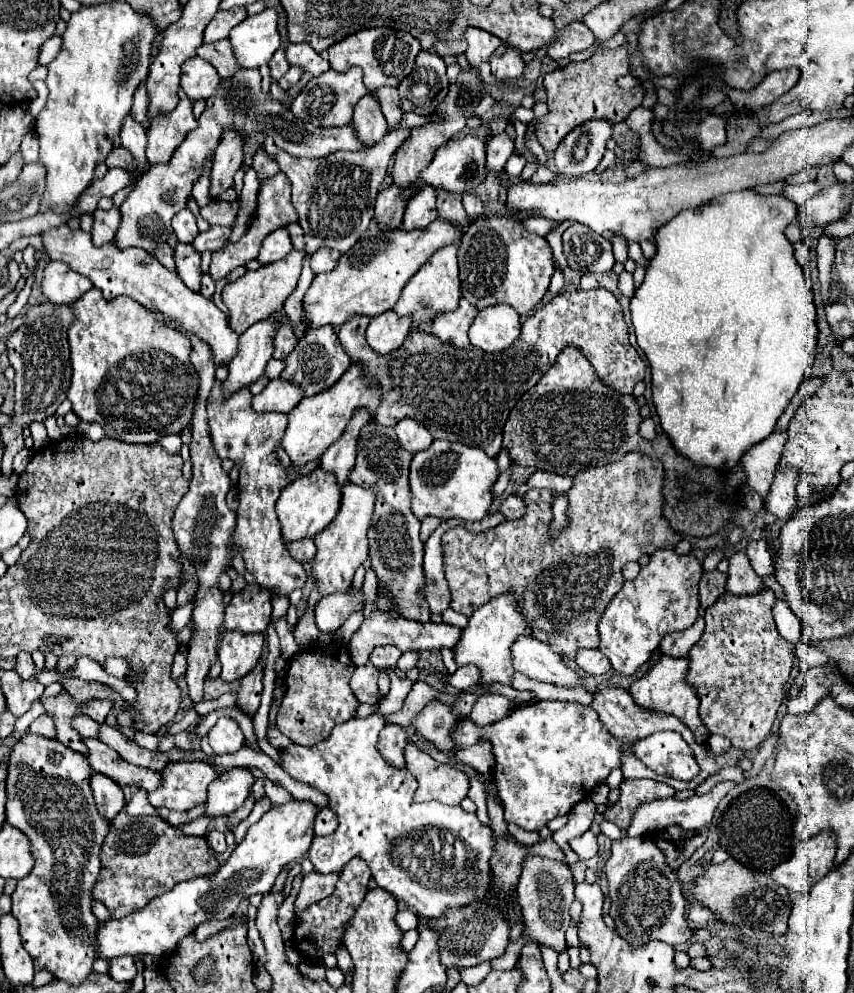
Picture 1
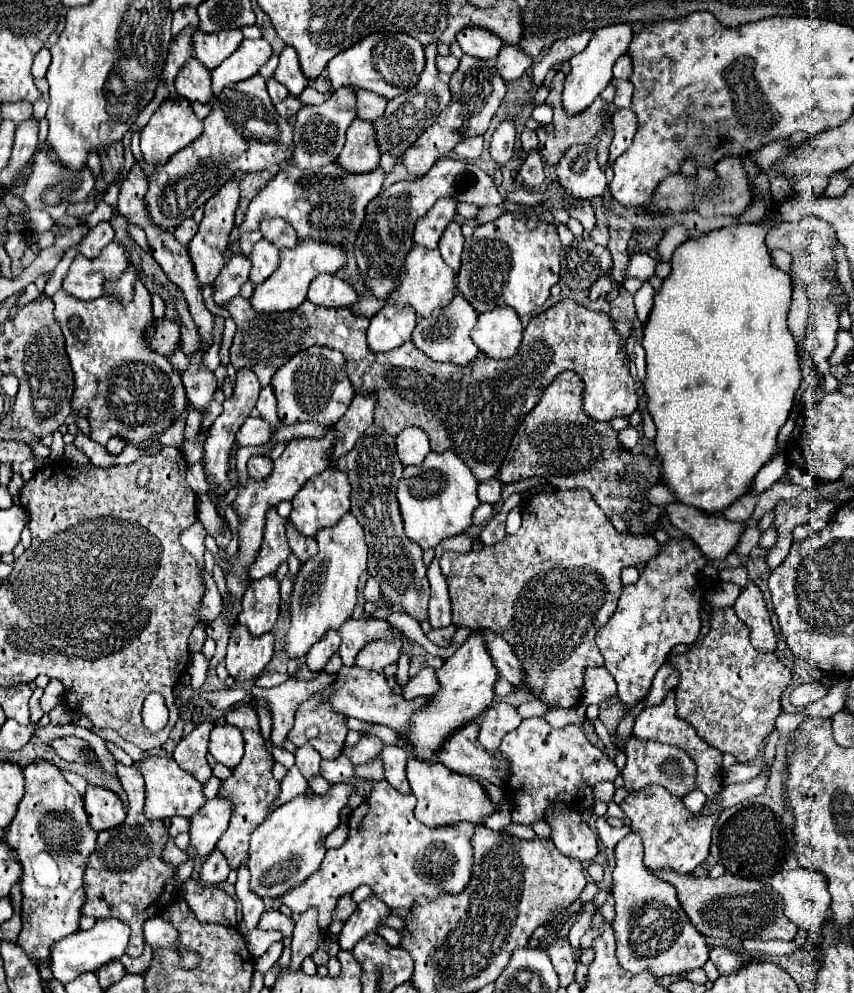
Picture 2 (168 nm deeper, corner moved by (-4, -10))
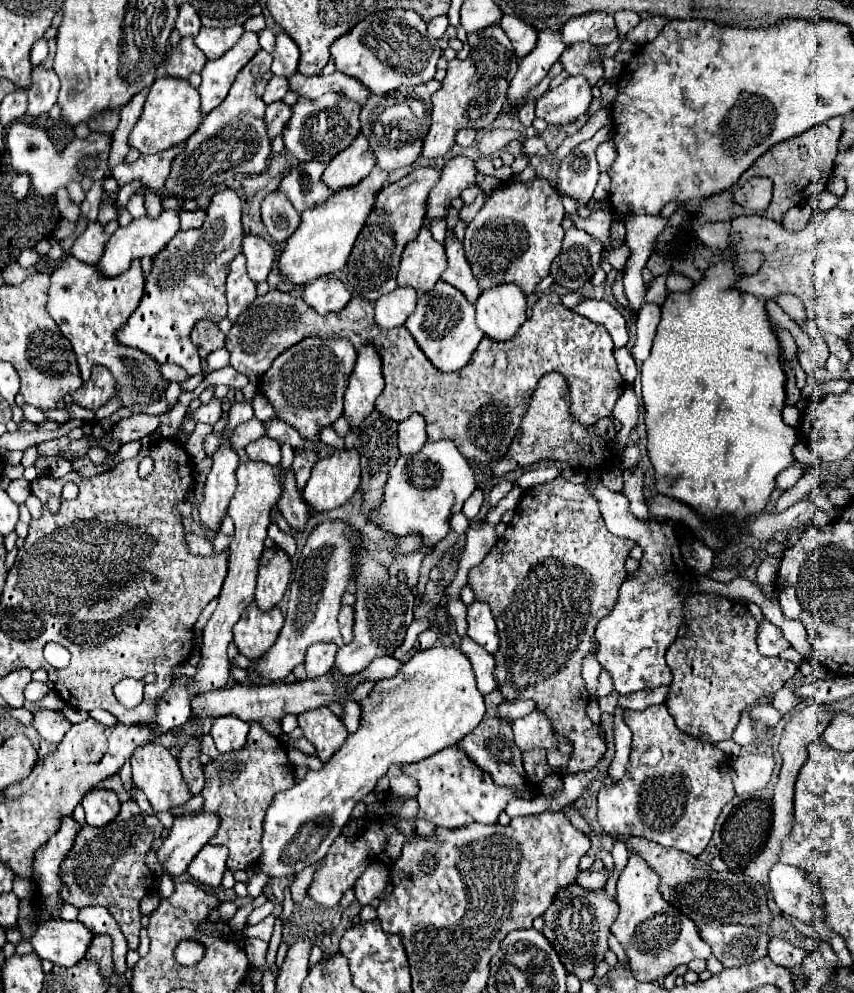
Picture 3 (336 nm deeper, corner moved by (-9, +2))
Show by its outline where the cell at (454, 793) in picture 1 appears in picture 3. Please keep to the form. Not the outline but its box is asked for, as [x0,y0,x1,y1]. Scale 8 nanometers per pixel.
[402,748,514,828]

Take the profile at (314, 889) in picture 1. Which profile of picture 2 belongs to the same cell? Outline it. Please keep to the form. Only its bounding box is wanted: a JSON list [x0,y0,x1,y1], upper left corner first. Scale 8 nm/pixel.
[291,908,321,970]

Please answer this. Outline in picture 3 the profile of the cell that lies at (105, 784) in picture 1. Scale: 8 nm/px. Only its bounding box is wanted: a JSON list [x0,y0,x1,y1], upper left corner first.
[82,790,120,828]

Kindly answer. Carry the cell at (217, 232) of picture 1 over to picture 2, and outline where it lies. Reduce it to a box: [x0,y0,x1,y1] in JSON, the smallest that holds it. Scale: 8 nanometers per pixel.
[229,162,385,252]

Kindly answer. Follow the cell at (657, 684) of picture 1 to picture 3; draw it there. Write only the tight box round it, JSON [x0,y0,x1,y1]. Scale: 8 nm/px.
[598,704,736,856]

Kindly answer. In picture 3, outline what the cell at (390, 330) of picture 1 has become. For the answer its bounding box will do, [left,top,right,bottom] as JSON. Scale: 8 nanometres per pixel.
[376,286,416,328]

